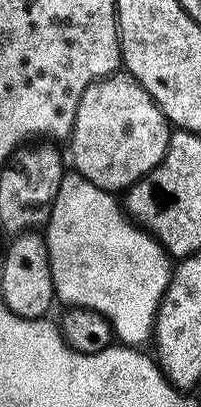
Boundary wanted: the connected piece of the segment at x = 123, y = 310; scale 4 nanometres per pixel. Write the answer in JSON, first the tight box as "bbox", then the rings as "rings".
{"bbox":[46,177,170,345],"rings":[[[79,177],[65,178],[60,184],[60,191],[56,194],[56,200],[52,203],[52,213],[48,216],[46,224],[46,242],[48,244],[48,264],[52,270],[52,290],[55,298],[60,299],[64,303],[69,303],[67,306],[72,309],[87,309],[96,311],[104,316],[112,325],[115,338],[124,345],[144,345],[144,343],[153,338],[154,328],[156,325],[156,311],[160,307],[160,300],[164,297],[164,290],[168,288],[168,280],[170,278],[170,256],[165,250],[163,244],[157,238],[153,237],[143,227],[137,225],[126,214],[125,208],[118,202],[117,196],[111,191],[103,191],[101,187],[96,187],[90,181]]]}

